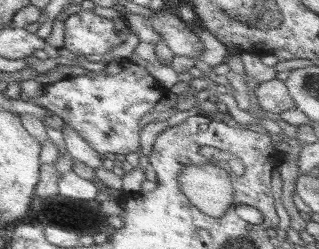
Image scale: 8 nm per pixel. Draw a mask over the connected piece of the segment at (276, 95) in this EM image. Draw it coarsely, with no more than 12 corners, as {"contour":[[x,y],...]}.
{"contour":[[268,80],[250,92],[262,112],[294,110],[284,82]]}

